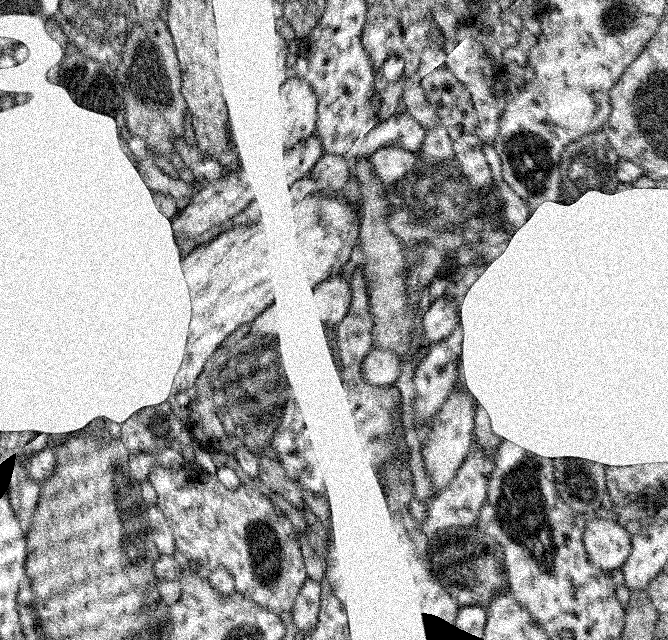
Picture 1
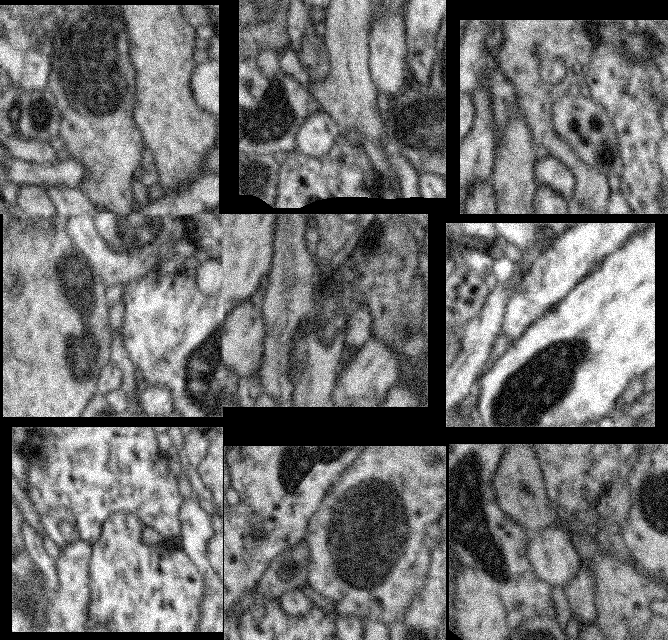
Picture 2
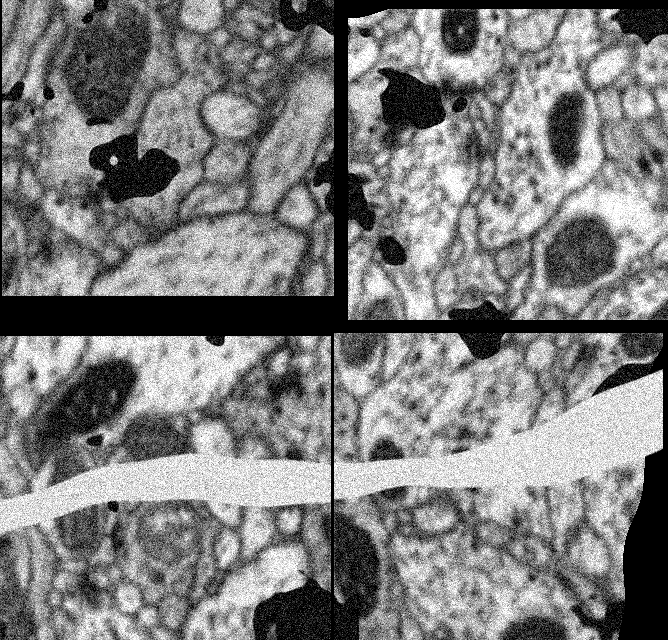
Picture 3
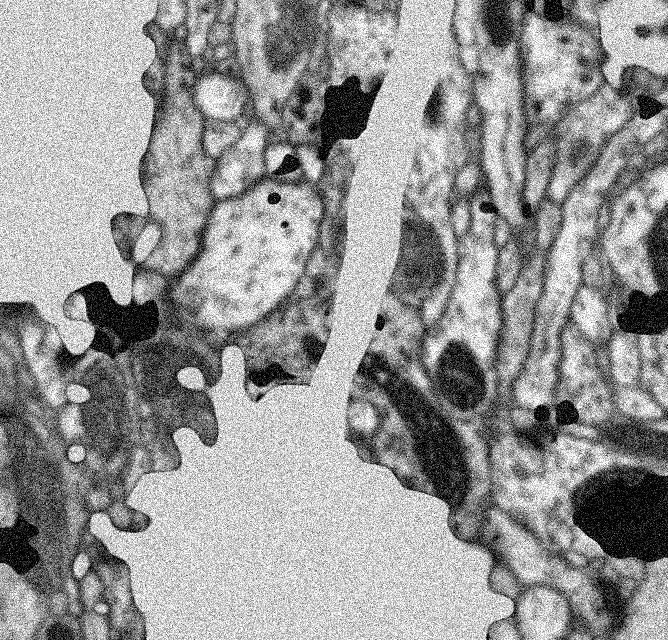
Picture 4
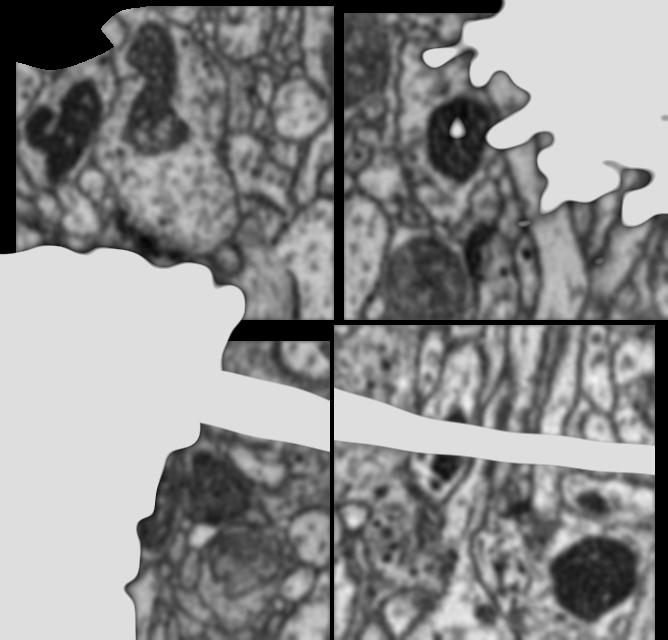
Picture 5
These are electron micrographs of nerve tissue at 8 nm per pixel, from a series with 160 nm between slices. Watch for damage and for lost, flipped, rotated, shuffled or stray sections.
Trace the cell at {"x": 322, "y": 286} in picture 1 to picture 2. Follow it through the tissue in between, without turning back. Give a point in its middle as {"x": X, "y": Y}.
{"x": 239, "y": 339}

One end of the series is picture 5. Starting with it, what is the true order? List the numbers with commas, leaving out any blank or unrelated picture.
5, 4, 3, 2, 1

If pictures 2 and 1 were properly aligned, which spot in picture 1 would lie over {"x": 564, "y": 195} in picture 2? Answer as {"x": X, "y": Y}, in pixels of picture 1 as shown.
{"x": 412, "y": 141}

